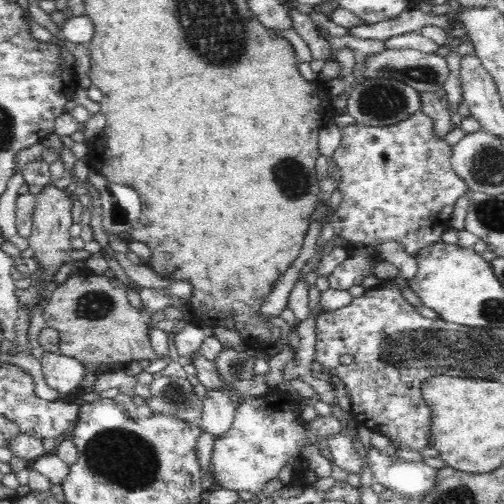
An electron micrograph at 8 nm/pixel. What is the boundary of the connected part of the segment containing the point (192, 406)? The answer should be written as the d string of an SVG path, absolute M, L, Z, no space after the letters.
M159 374L150 386L152 395L145 402L151 413L171 416L184 422L200 422L204 398L194 393L194 385L188 379Z

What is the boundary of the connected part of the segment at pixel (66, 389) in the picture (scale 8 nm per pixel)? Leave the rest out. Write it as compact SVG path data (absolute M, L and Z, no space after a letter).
M45 351L39 361L46 384L60 392L61 398L66 402L74 402L75 398L80 396L77 387L84 378L81 363L76 358L50 351Z

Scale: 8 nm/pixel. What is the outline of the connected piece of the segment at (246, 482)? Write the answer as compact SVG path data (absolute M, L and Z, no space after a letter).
M268 387L262 396L245 396L235 410L232 428L214 438L211 453L212 474L222 488L248 490L258 494L266 484L275 482L282 466L291 464L299 481L326 478L336 469L332 460L318 451L318 437L327 438L342 432L342 424L332 413L316 416L307 422L300 418L300 408L290 395L282 396L277 387Z

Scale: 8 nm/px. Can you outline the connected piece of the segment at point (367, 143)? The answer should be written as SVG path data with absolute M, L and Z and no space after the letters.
M421 111L415 113L411 118L398 122L396 125L391 126L363 126L355 124L341 129L341 143L340 146L334 151L333 158L340 169L340 184L339 190L342 193L342 202L338 204L338 208L331 216L331 225L333 226L336 238L339 240L347 240L346 247L352 250L348 254L348 258L342 260L340 264L329 274L329 288L334 290L349 289L352 285L361 284L362 280L369 274L374 275L374 264L384 261L383 256L379 254L379 244L384 241L396 241L404 245L404 249L409 255L415 255L425 244L435 243L440 240L442 233L450 226L450 215L454 210L454 204L463 194L468 190L466 181L462 181L451 167L452 146L446 144L444 138L437 138L433 136L434 119L424 115Z

